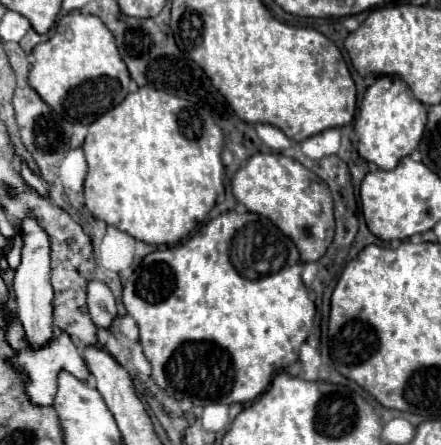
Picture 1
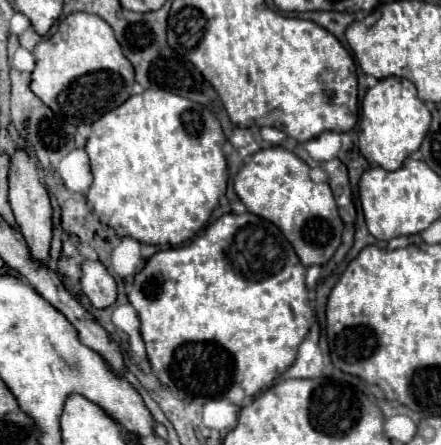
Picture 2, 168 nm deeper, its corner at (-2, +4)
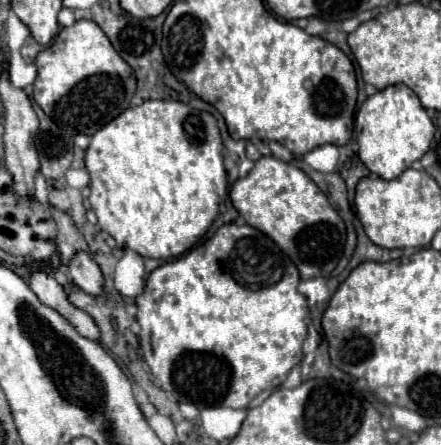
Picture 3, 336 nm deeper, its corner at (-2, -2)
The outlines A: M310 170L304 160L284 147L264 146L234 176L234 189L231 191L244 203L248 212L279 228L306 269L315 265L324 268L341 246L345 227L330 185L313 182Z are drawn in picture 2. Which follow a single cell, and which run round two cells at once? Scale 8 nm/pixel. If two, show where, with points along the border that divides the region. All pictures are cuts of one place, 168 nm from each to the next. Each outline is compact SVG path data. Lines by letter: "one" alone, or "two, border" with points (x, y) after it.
A: one

